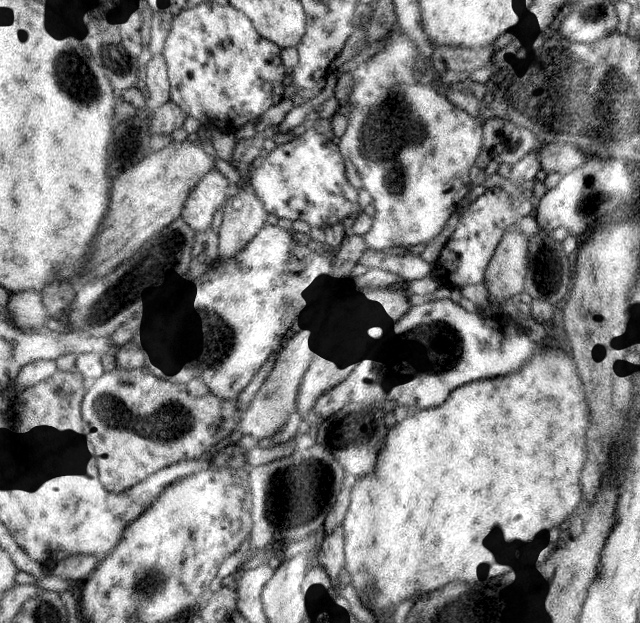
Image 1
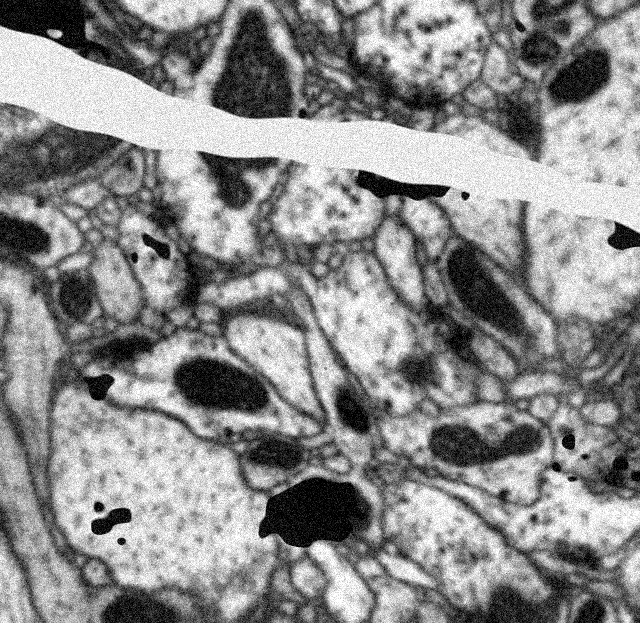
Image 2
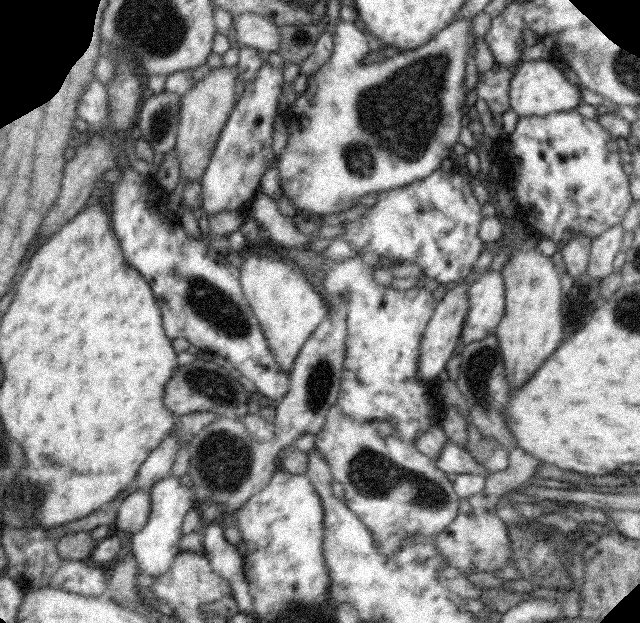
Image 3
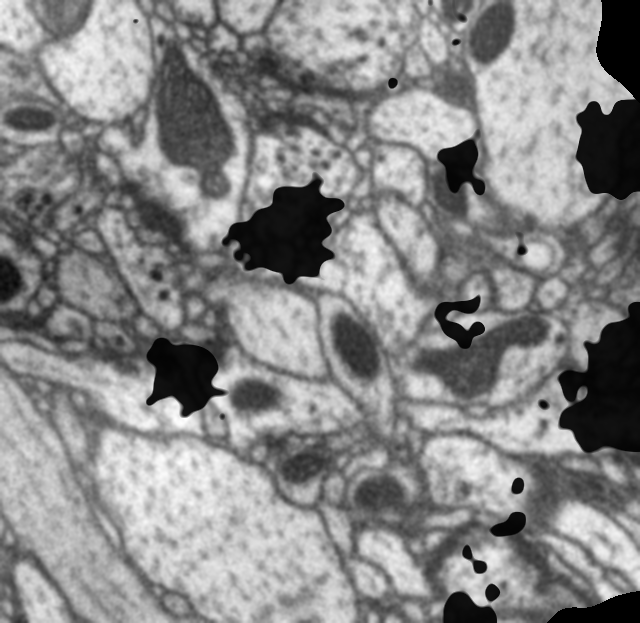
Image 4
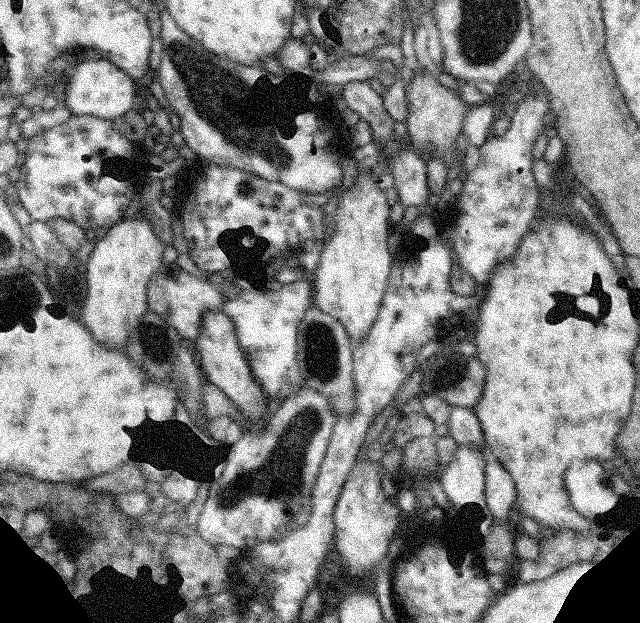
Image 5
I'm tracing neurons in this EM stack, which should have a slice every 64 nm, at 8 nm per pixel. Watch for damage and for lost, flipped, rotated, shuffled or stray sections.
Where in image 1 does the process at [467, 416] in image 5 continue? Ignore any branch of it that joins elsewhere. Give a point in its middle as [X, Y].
[331, 558]

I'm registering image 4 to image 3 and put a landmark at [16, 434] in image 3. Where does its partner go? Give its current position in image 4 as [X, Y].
[242, 619]

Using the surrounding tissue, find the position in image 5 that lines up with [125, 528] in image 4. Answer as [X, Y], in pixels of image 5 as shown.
[609, 276]

